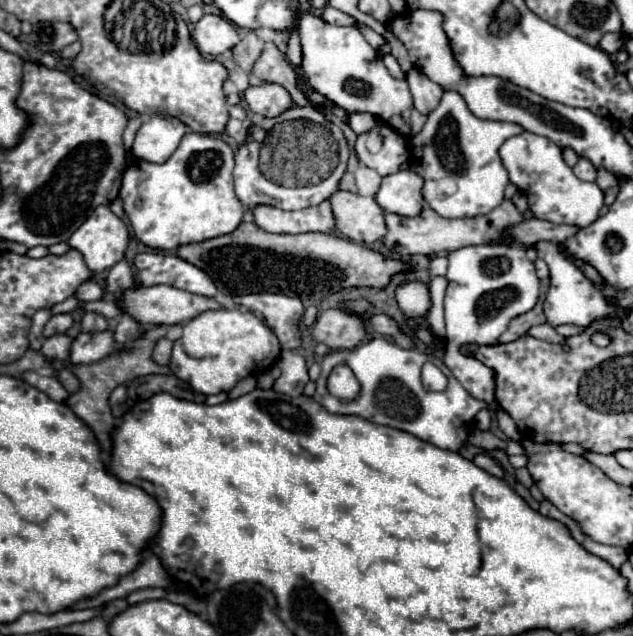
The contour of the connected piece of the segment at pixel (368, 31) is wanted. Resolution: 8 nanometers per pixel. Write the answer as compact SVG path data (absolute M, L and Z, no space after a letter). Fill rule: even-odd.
M357 23L355 27L363 33L363 37L367 39L367 43L369 43L375 51L379 51L379 53L381 53L381 51L383 51L383 53L389 53L389 51L391 51L389 45L387 45L387 41L385 41L379 33L375 33L371 27L367 27L365 23Z

